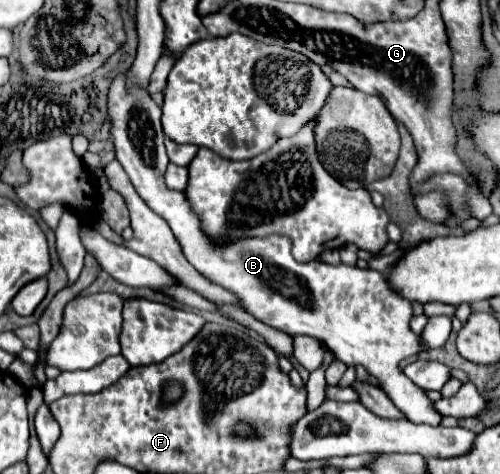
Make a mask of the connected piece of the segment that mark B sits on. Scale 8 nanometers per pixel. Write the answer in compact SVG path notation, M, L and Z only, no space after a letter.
M128 71L116 75L108 89L108 119L114 153L136 193L170 225L186 259L204 277L236 293L256 319L286 331L292 337L310 335L322 341L326 349L330 349L334 357L344 361L348 367L362 365L378 379L380 389L412 423L440 425L442 415L436 411L434 401L422 389L414 387L398 367L402 359L422 351L418 335L414 335L408 325L412 317L412 303L392 293L386 277L378 271L348 267L344 263L296 263L290 253L290 241L280 235L238 239L224 247L216 247L216 243L200 231L198 217L192 213L184 195L180 191L170 191L164 185L168 155L160 125L162 107L152 101L148 89L128 87L126 75Z

